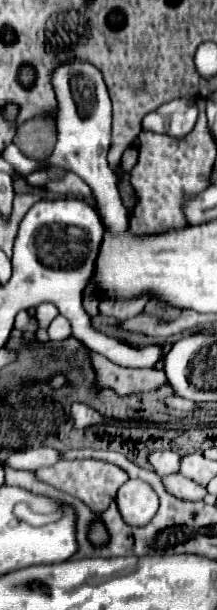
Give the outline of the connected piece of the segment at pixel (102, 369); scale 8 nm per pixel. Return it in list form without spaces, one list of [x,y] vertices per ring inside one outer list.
[[[93,353],[93,365],[97,369],[99,387],[111,387],[119,395],[151,391],[167,383],[163,369],[127,369],[111,363],[109,359]]]

